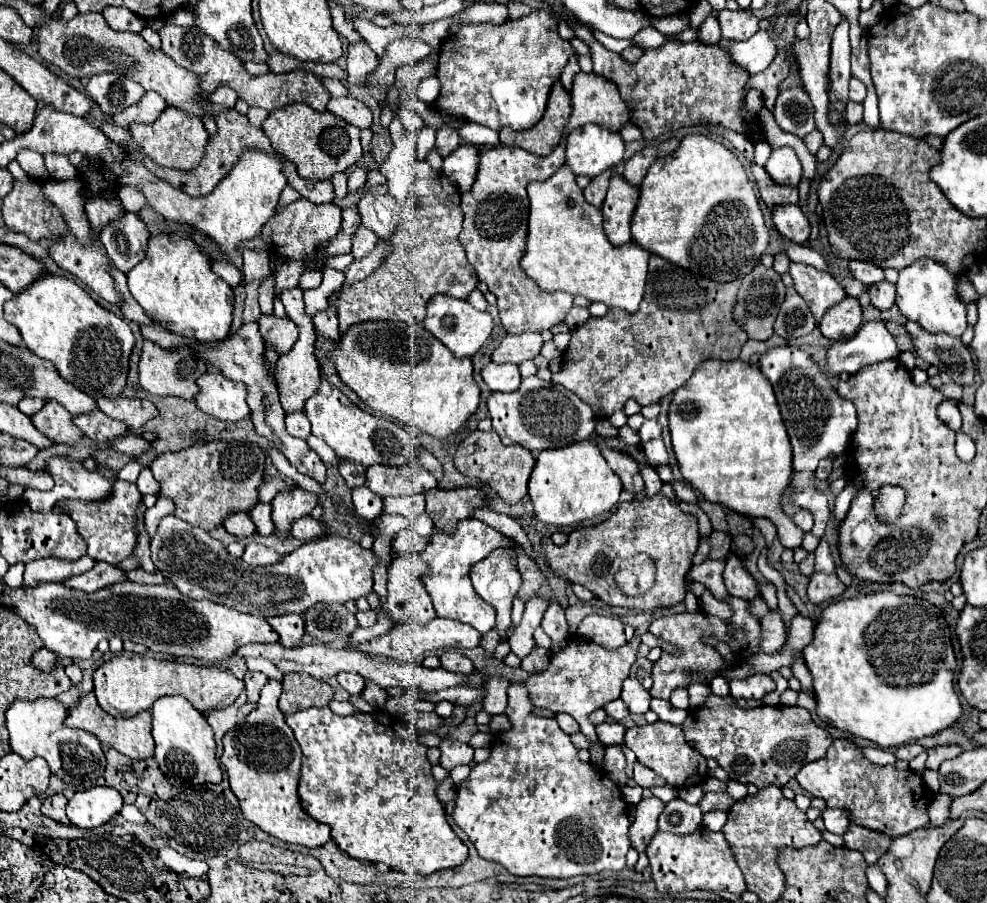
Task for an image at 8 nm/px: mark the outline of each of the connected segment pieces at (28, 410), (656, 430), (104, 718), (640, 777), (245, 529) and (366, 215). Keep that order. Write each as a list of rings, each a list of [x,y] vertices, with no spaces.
[[[22,398],[22,400],[18,402],[18,408],[20,408],[20,412],[24,412],[26,416],[34,416],[44,404],[46,404],[46,400],[42,400],[42,398]]]
[[[646,420],[644,424],[642,424],[642,428],[638,430],[638,436],[640,436],[640,444],[646,444],[646,442],[650,442],[650,440],[654,440],[654,438],[660,438],[660,424],[656,422],[656,420]]]
[[[94,690],[80,696],[80,700],[76,702],[76,706],[72,706],[68,710],[66,722],[68,728],[80,728],[86,732],[92,732],[96,738],[100,738],[100,742],[108,744],[110,748],[118,750],[120,754],[126,754],[132,760],[146,760],[154,754],[154,740],[152,740],[152,714],[150,712],[138,712],[132,718],[114,718],[108,712],[104,712],[98,706],[96,694]]]
[[[638,762],[634,764],[634,782],[642,788],[652,788],[652,786],[666,786],[664,778],[660,778],[656,772],[648,770],[646,766],[640,766]]]
[[[246,512],[232,514],[232,518],[228,518],[224,522],[224,528],[230,534],[234,534],[234,536],[250,536],[250,534],[254,534],[254,526],[252,526],[252,522],[250,522],[250,518],[248,518]]]
[[[366,190],[358,202],[362,226],[372,230],[378,238],[390,238],[394,226],[400,222],[400,206],[390,194]]]

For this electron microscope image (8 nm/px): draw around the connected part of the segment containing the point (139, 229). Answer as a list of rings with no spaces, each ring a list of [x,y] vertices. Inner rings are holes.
[[[132,212],[110,222],[100,234],[100,242],[120,272],[130,272],[146,258],[148,238],[150,234],[146,224]]]

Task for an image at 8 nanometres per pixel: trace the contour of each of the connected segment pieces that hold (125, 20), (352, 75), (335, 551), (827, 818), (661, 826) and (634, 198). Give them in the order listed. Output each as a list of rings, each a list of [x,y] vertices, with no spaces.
[[[108,6],[102,12],[104,20],[110,24],[114,30],[130,30],[130,32],[140,32],[144,28],[144,20],[136,18],[128,8],[118,8],[118,6]]]
[[[364,40],[348,48],[348,84],[362,86],[366,82],[366,76],[370,76],[376,68],[378,58]]]
[[[164,516],[160,520],[156,546],[150,546],[150,550],[156,570],[162,572],[184,596],[192,600],[210,600],[234,608],[236,612],[262,618],[304,614],[316,602],[346,604],[348,600],[368,596],[374,586],[374,568],[378,566],[374,550],[366,550],[358,542],[342,536],[324,536],[302,544],[282,558],[278,552],[250,542],[242,560],[236,560],[208,532],[198,530],[176,516]]]
[[[830,808],[830,810],[824,810],[822,814],[822,820],[824,820],[824,826],[828,832],[832,834],[844,834],[850,826],[850,820],[848,816],[844,814],[844,810],[836,810],[836,808]]]
[[[680,798],[670,800],[658,818],[658,830],[672,834],[692,834],[700,828],[700,824],[702,824],[700,808]]]
[[[622,176],[610,178],[610,188],[602,204],[604,232],[614,246],[632,242],[630,220],[638,204],[638,188],[630,186]]]

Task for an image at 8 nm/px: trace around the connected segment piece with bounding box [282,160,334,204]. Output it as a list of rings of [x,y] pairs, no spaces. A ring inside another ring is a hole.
[[[290,160],[282,162],[282,172],[288,180],[288,184],[304,198],[308,198],[314,204],[326,204],[334,200],[334,190],[332,190],[332,182],[330,180],[306,180],[300,178],[296,174],[296,166]]]

